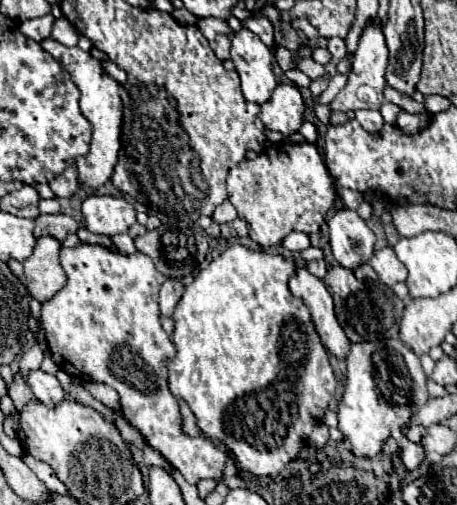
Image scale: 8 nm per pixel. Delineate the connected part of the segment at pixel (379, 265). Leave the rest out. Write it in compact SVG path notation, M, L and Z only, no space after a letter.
M390 246L378 250L372 260L370 260L370 266L376 270L378 278L384 282L384 284L396 284L396 282L404 282L408 272L404 268L404 264L396 258L394 250Z

